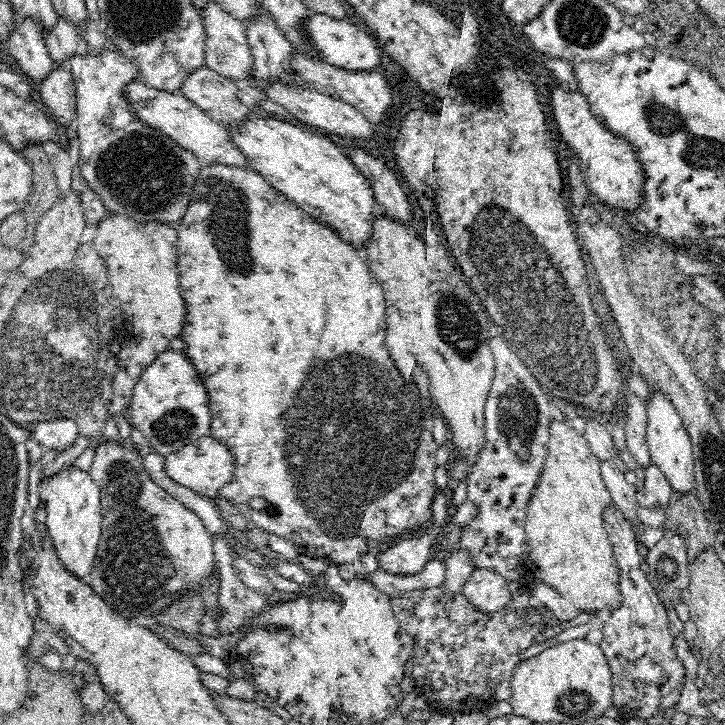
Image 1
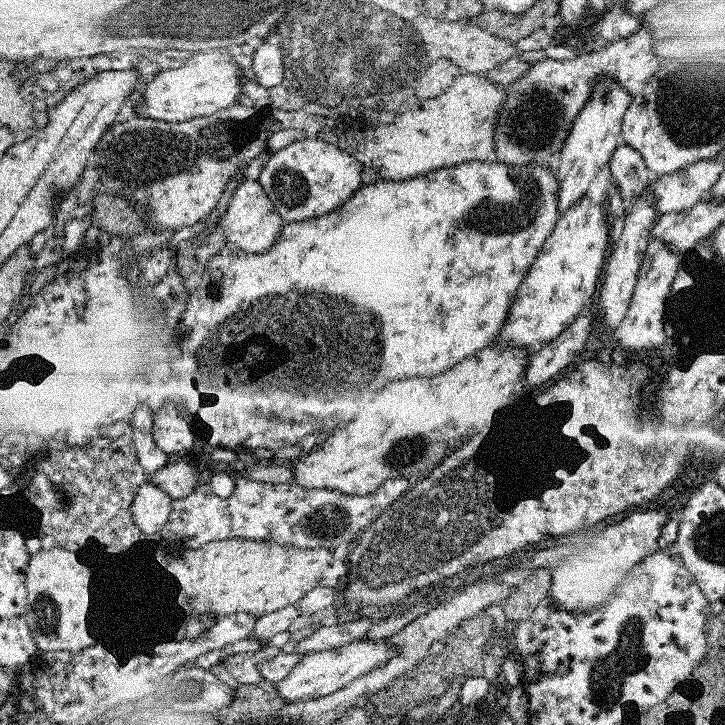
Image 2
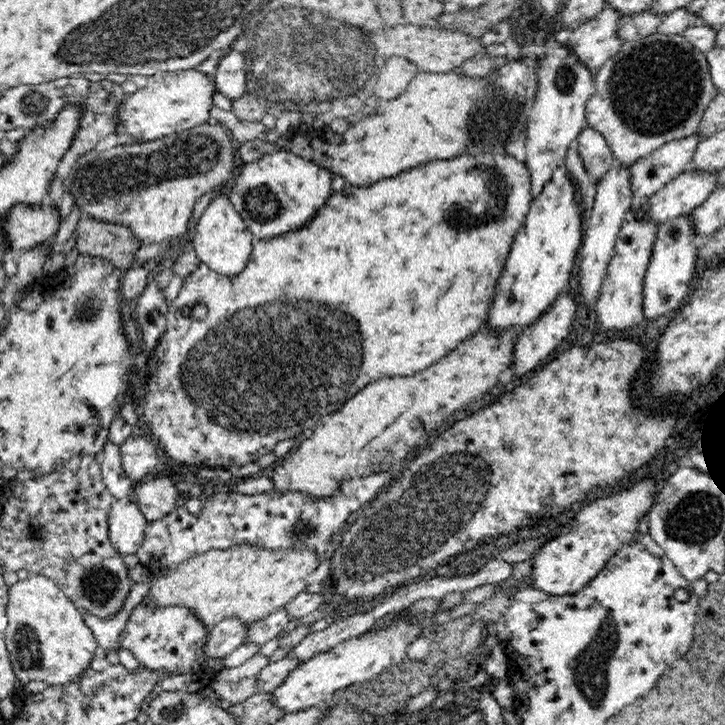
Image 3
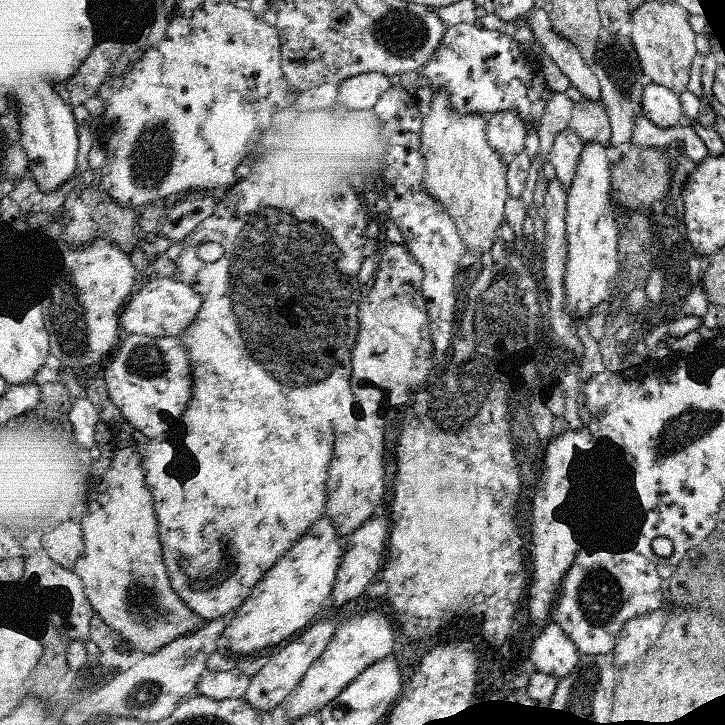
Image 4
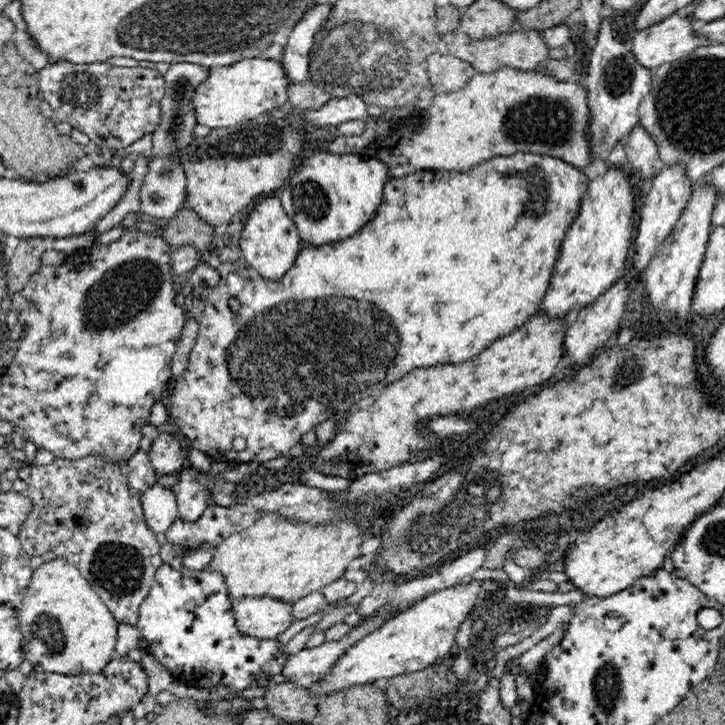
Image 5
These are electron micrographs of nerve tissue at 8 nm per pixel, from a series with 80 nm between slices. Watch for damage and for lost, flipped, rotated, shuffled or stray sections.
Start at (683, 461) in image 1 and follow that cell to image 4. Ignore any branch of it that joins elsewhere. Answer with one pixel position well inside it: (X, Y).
(592, 261)

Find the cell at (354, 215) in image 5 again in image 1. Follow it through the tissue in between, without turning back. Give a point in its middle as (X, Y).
(170, 404)

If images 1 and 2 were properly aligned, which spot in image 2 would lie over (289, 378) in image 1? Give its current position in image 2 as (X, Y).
(345, 292)

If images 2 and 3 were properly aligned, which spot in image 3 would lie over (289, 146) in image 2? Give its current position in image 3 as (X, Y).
(250, 160)

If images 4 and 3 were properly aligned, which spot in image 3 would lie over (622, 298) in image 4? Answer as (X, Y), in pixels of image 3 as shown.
(437, 652)

